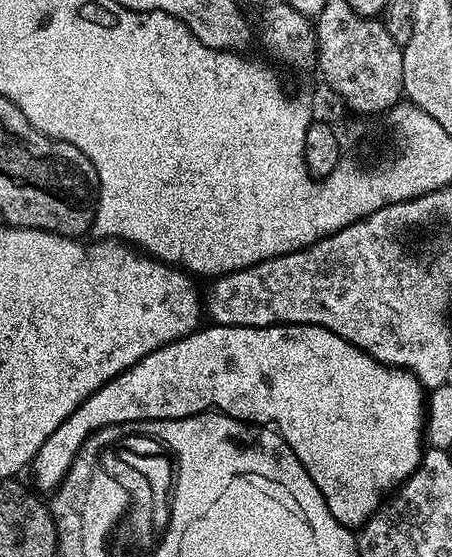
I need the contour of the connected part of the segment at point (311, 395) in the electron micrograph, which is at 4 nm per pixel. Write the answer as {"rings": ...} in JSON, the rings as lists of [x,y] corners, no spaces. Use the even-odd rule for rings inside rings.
{"rings":[[[204,325],[181,340],[149,352],[109,384],[97,388],[37,448],[29,467],[30,481],[39,492],[54,492],[65,480],[77,452],[96,430],[126,422],[152,422],[188,418],[194,414],[228,414],[254,426],[276,430],[301,460],[317,484],[329,512],[348,528],[362,528],[392,492],[419,467],[425,449],[425,388],[407,370],[386,366],[337,332],[320,326],[217,326]]]}

